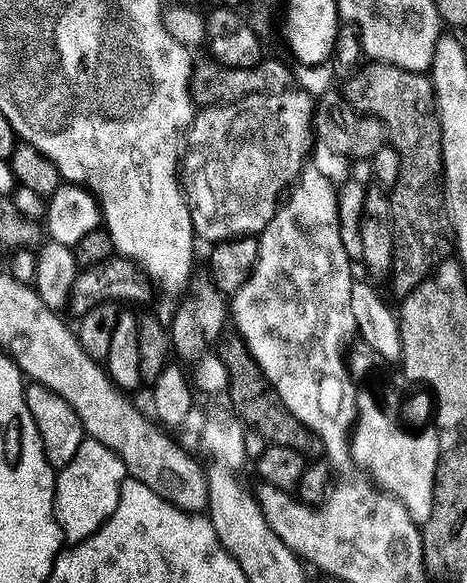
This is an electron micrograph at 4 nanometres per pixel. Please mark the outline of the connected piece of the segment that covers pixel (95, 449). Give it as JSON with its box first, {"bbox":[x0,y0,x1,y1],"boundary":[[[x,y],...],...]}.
{"bbox":[53,439,127,542],"boundary":[[[86,439],[75,450],[75,458],[67,462],[57,473],[55,498],[53,508],[57,511],[57,521],[61,527],[64,539],[69,542],[85,540],[99,526],[111,518],[115,506],[119,506],[121,483],[127,478],[123,462],[103,442]]]}

